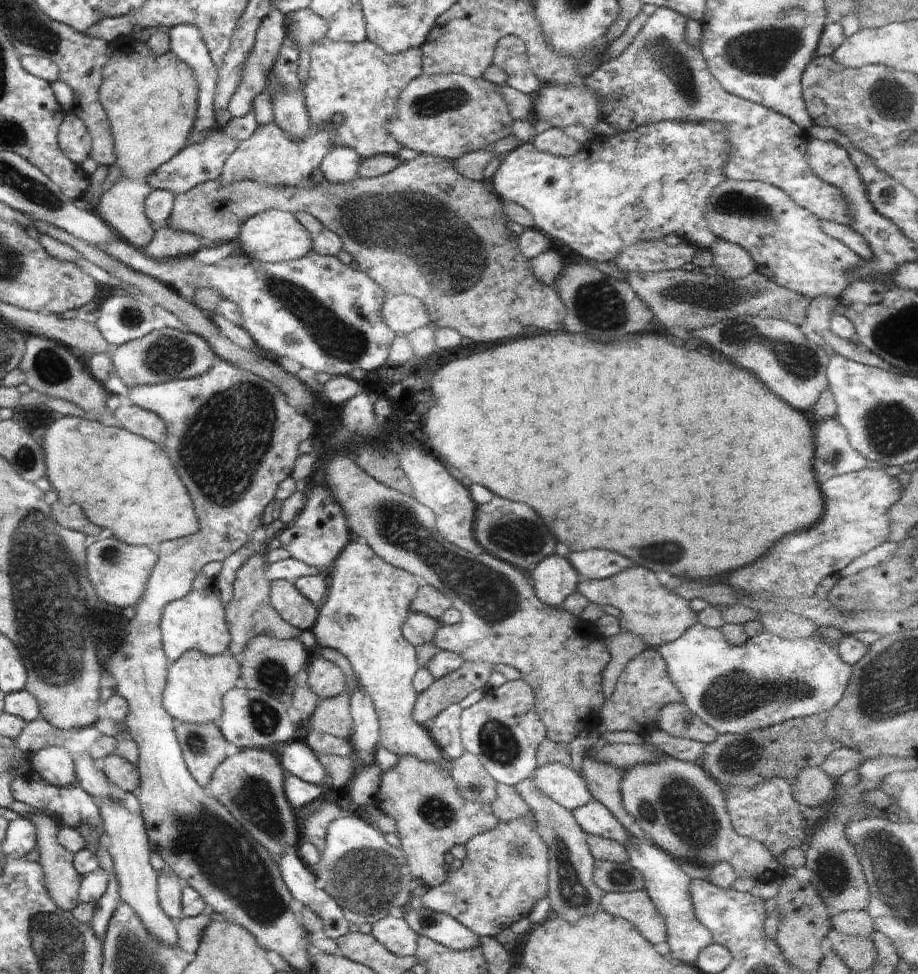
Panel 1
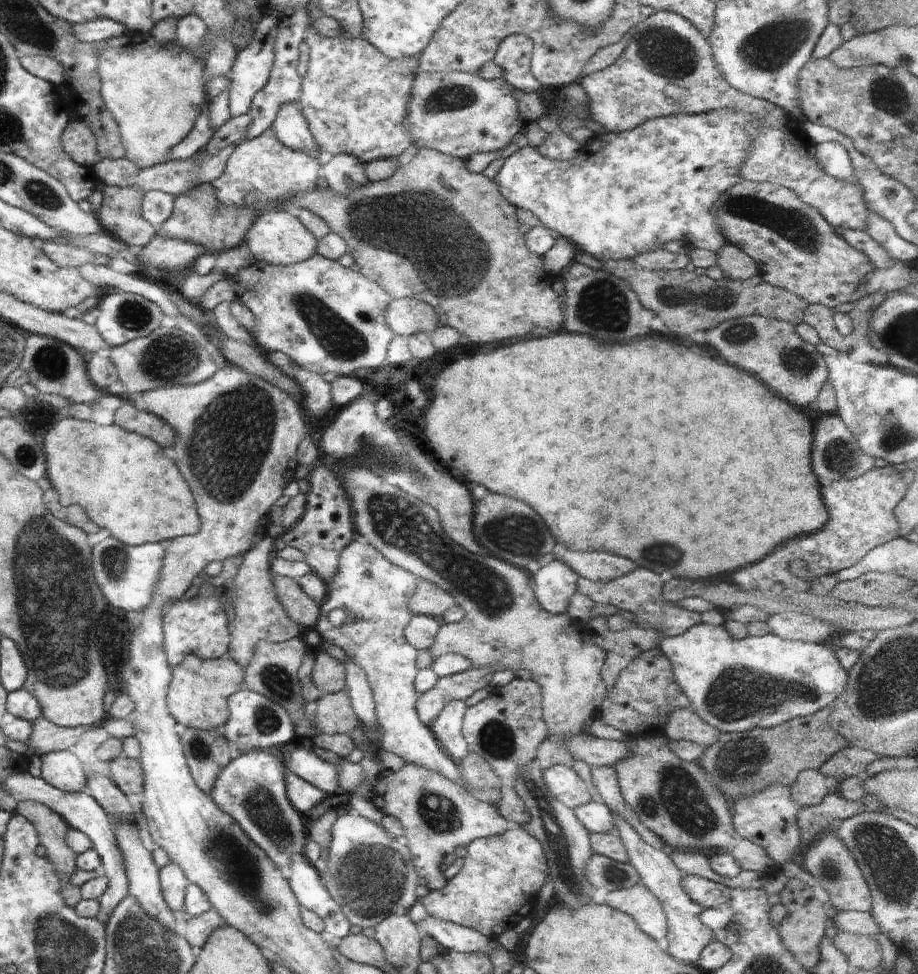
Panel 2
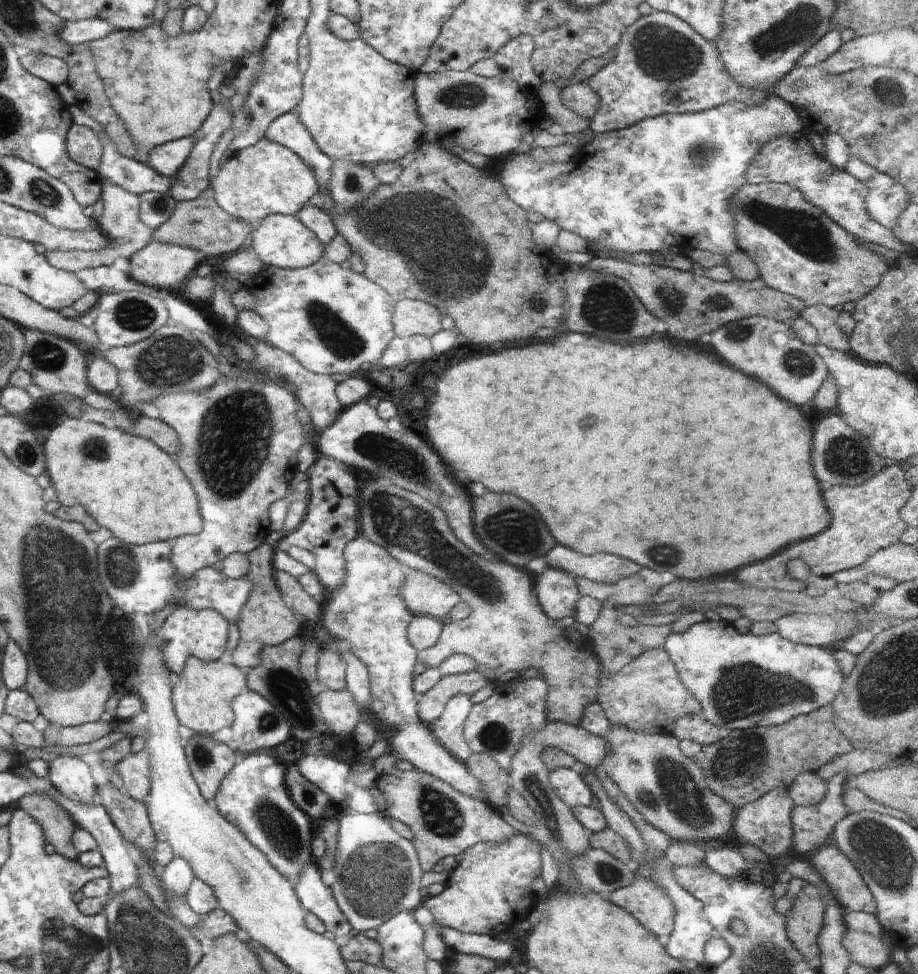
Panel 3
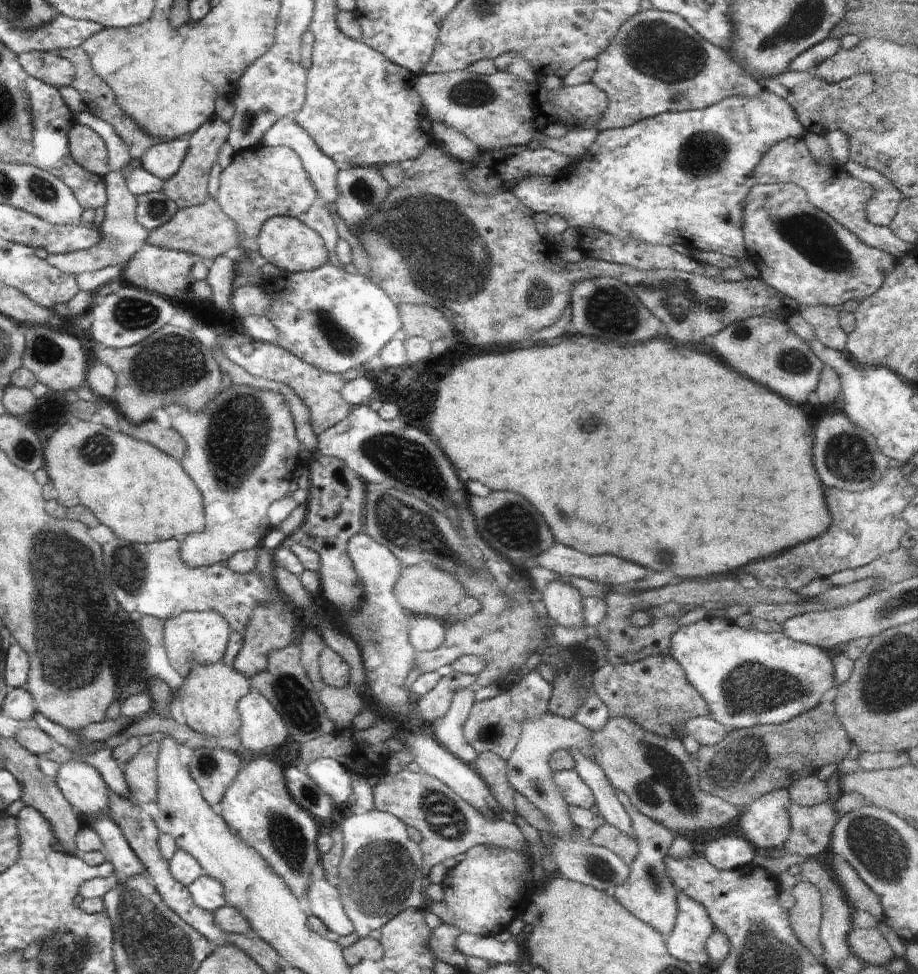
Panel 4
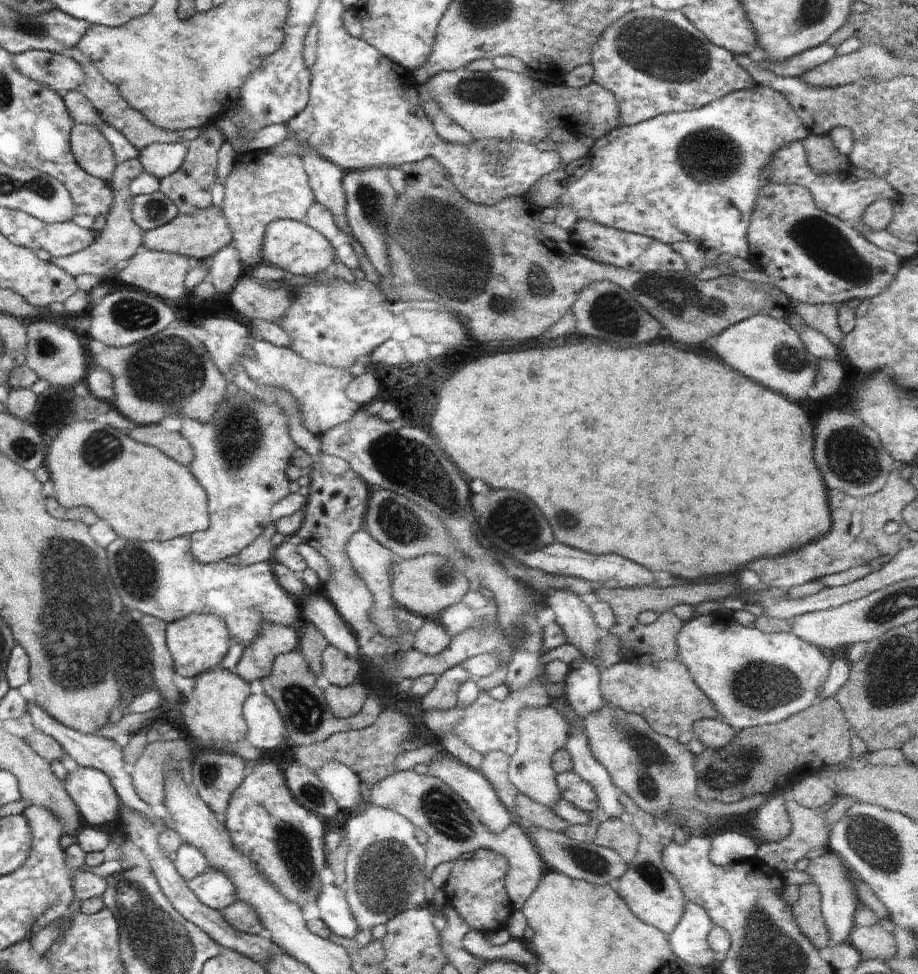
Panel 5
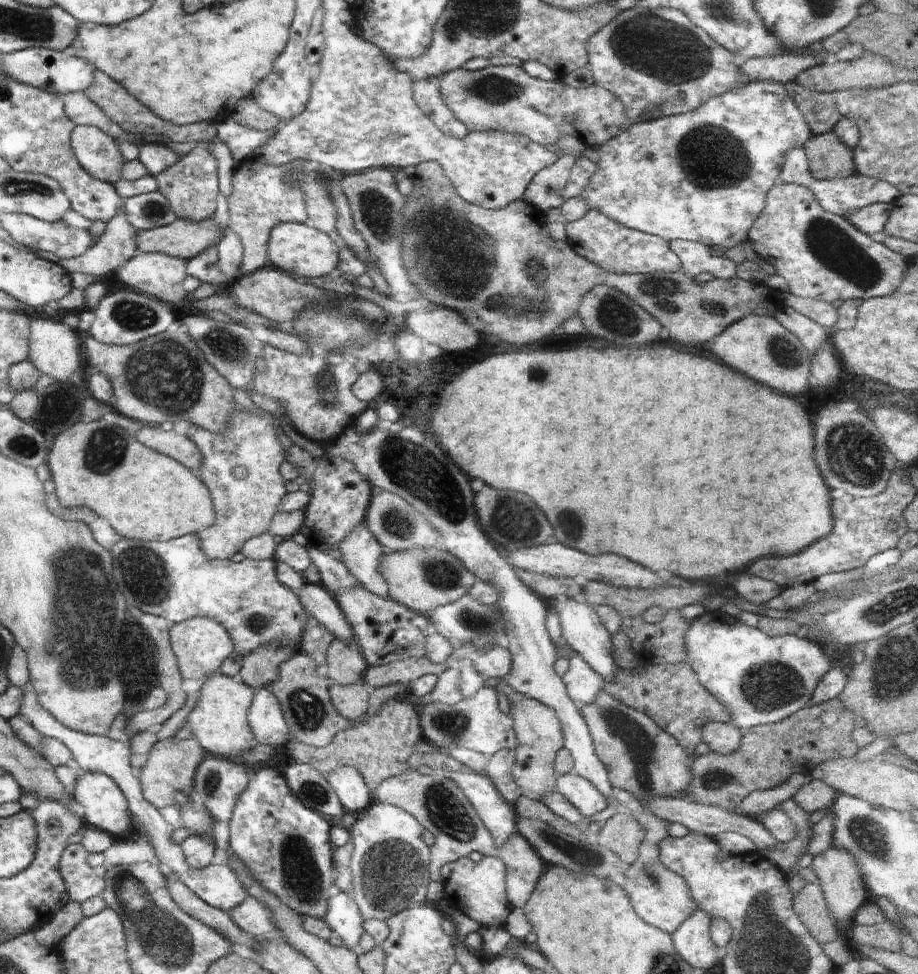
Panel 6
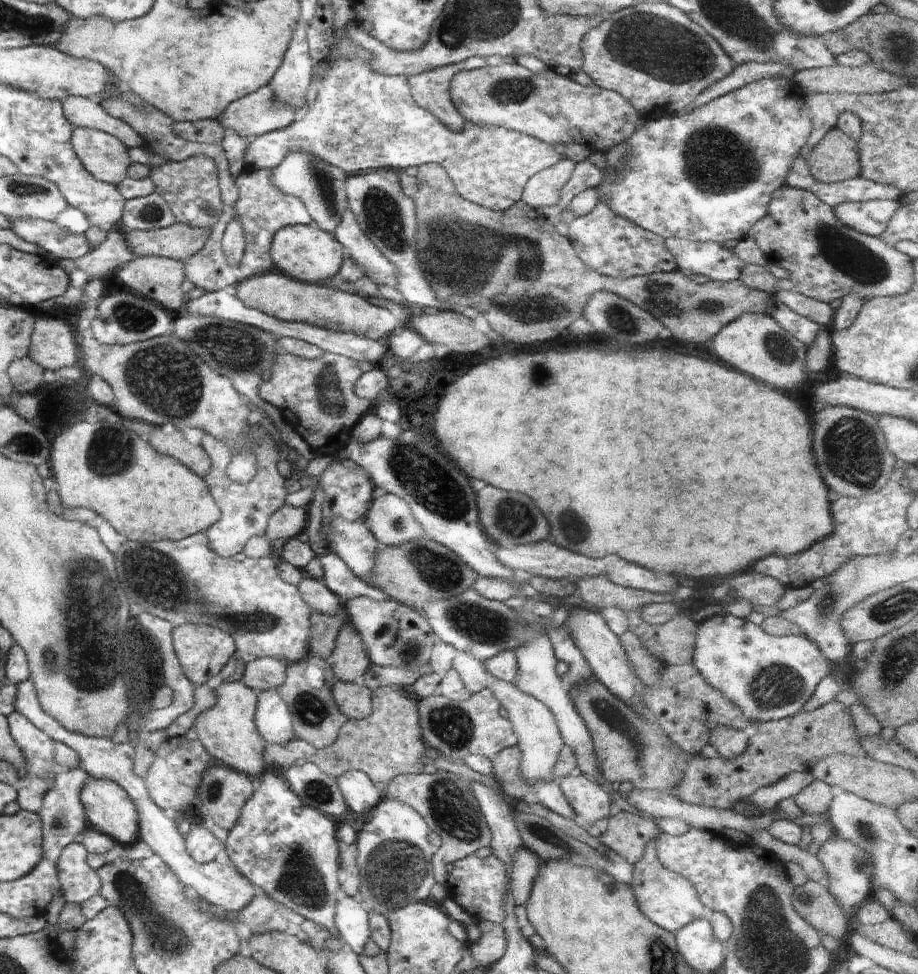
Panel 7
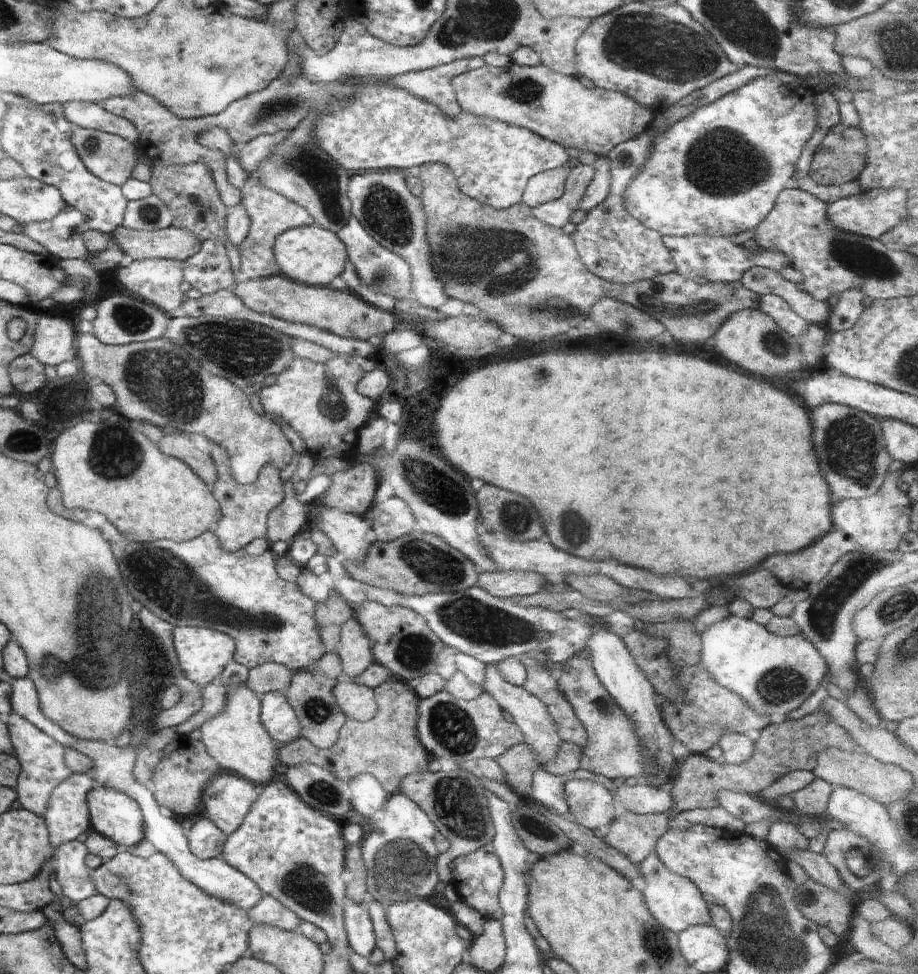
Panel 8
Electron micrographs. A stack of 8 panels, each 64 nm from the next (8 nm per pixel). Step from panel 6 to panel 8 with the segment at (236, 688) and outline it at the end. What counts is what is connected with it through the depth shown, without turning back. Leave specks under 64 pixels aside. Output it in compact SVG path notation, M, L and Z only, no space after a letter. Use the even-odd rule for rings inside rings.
M240 686L239 689L231 689L226 702L228 704L222 714L208 718L200 726L201 741L208 754L218 761L222 771L236 773L259 788L266 786L266 782L272 782L274 778L274 766L278 763L278 756L275 741L262 726L261 696L255 695L246 686Z

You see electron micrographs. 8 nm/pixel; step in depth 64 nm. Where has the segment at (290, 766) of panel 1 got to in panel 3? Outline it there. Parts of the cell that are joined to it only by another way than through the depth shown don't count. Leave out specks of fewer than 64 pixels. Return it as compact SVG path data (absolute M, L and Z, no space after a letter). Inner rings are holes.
M315 754L302 755L293 765L299 768L300 774L326 792L332 800L344 798L344 786L350 774L351 767L338 758L316 756Z

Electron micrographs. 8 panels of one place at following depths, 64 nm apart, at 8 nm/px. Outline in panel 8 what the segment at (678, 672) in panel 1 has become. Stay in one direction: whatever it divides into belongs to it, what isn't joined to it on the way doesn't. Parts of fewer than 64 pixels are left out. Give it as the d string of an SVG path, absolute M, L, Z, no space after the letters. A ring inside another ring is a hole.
M730 615L728 620L716 622L700 635L700 666L726 690L738 694L752 710L770 716L774 723L781 723L792 710L796 710L814 691L822 685L829 675L828 665L813 644L802 634L778 636L772 634L765 626L751 618Z

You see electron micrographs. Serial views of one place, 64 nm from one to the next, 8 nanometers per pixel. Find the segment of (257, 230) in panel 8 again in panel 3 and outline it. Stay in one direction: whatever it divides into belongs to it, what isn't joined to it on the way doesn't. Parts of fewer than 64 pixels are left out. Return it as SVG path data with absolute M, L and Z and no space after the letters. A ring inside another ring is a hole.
M264 137L254 146L228 153L221 170L214 176L210 187L218 206L250 224L252 233L271 214L293 215L310 204L310 198L320 193L314 170L289 148L270 142Z

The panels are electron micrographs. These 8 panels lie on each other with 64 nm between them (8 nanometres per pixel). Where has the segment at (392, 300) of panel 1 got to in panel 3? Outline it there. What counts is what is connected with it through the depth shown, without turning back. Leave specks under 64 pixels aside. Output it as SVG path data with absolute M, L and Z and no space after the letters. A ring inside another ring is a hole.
M400 300L394 310L394 330L398 336L434 336L440 330L440 320L440 312L434 306L418 300Z

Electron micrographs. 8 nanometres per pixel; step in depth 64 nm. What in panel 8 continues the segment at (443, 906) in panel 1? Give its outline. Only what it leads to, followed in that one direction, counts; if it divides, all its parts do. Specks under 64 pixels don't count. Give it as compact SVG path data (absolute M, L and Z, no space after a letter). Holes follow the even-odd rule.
M484 848L476 850L466 856L460 856L454 860L452 871L452 888L456 888L456 894L462 902L466 902L482 914L485 920L492 919L501 921L504 916L499 902L499 892L504 882L504 871L501 862L494 853L487 852Z

